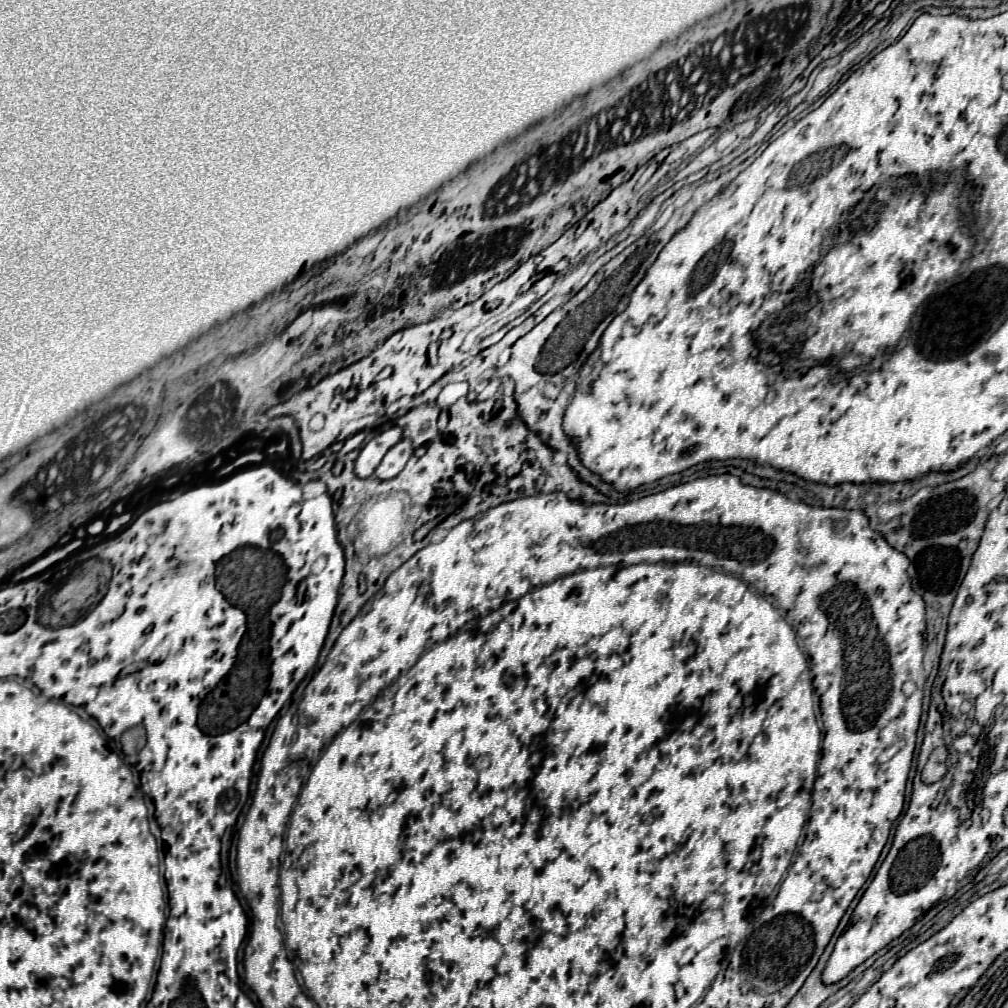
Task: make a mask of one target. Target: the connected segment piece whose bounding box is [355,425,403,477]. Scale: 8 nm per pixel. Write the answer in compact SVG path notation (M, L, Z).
M393 425L387 431L379 433L377 437L373 437L359 453L357 461L355 461L355 473L357 477L371 477L375 473L375 469L379 467L383 455L397 445L403 439L403 429Z

